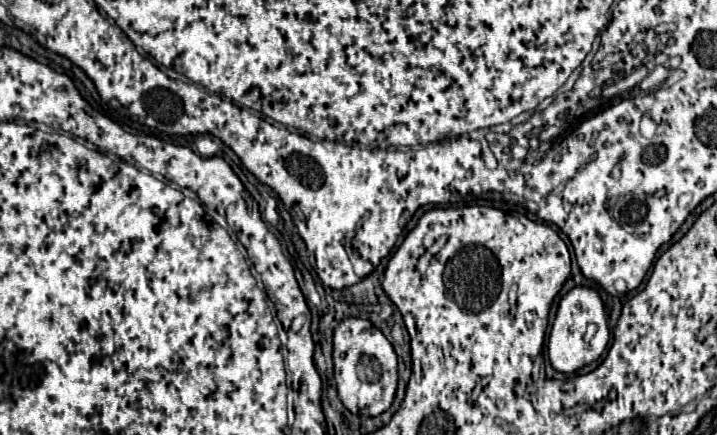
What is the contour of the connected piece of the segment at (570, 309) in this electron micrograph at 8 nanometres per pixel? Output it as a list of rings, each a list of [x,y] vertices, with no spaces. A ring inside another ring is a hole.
[[[572,288],[562,300],[548,342],[548,358],[558,372],[576,372],[590,362],[596,362],[606,350],[610,340],[610,330],[606,322],[606,312],[600,296],[592,288]],[[598,326],[598,328],[596,328]]]

